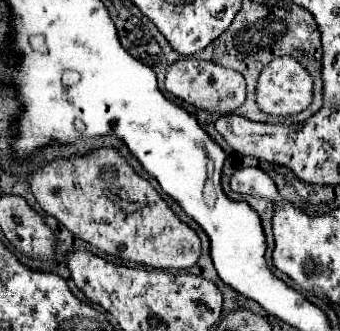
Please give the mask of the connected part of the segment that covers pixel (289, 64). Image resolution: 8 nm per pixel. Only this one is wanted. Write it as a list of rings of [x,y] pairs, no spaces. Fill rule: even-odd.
[[[293,57],[273,59],[259,75],[257,83],[257,103],[269,115],[297,115],[307,109],[313,97],[313,79],[305,67],[301,67]]]

